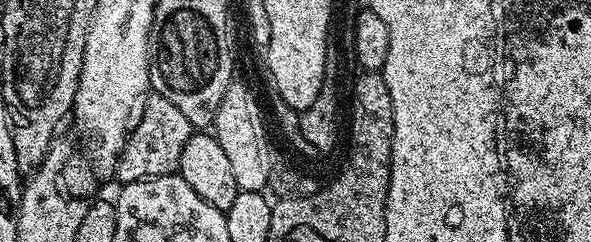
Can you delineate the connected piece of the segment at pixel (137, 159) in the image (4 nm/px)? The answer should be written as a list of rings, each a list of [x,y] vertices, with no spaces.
[[[149,93],[142,120],[138,120],[116,162],[114,178],[117,178],[117,183],[137,182],[139,178],[157,178],[163,174],[177,173],[182,160],[182,150],[186,148],[186,142],[190,140],[193,132],[194,127],[190,120],[186,120],[182,111],[174,108],[174,104],[166,100],[166,96]]]

